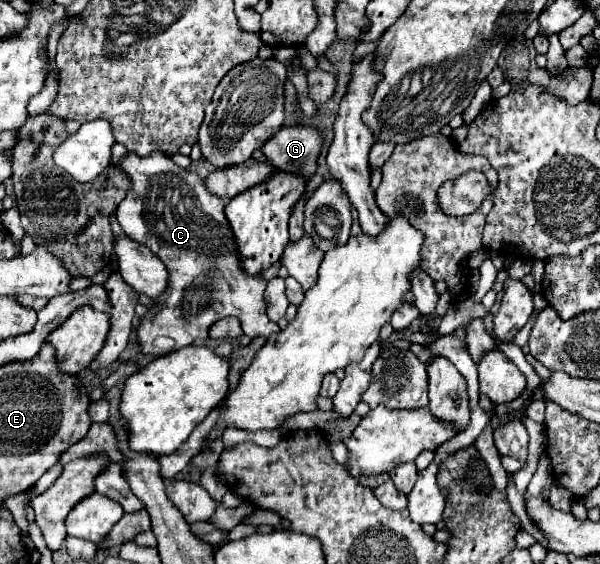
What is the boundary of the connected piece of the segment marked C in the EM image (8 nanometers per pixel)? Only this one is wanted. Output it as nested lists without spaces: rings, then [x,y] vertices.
[[[129,151],[121,159],[119,167],[131,181],[131,189],[117,207],[117,221],[133,241],[147,245],[153,251],[153,255],[157,255],[163,261],[169,273],[167,289],[153,299],[155,315],[141,317],[141,325],[137,329],[141,353],[157,357],[187,347],[195,339],[207,339],[209,327],[223,317],[237,317],[245,335],[251,339],[259,335],[269,337],[273,333],[279,333],[279,325],[265,315],[263,293],[267,281],[263,281],[259,275],[243,275],[243,269],[239,267],[239,255],[235,249],[235,241],[231,239],[231,227],[227,225],[223,213],[223,199],[213,193],[207,193],[207,187],[203,179],[197,177],[197,173],[177,167],[165,153],[151,153],[147,157],[139,157]]]

